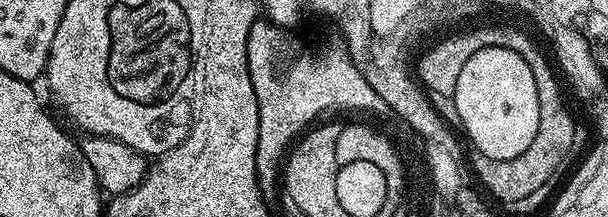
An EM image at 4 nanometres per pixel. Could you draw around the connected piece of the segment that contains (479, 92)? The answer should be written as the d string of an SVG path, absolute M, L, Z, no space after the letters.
M485 46L467 60L463 71L459 71L451 104L457 108L457 117L469 136L468 144L481 145L481 149L493 153L493 157L513 157L528 137L532 137L533 129L537 129L537 93L533 93L533 77L529 77L529 69L521 65L519 55L507 47Z

